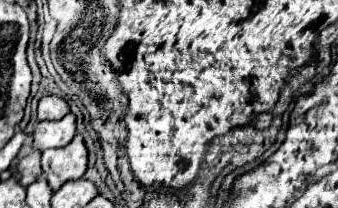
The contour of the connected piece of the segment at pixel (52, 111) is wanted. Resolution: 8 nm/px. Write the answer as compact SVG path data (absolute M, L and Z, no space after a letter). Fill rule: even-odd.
M43 96L37 104L37 118L39 120L59 120L69 114L69 106L59 96Z

